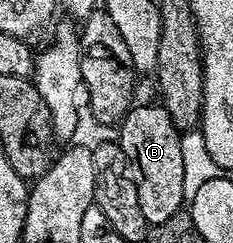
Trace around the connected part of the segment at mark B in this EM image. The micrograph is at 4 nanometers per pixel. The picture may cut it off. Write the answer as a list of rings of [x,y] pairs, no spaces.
[[[161,105],[155,107],[132,106],[118,124],[119,148],[125,153],[127,163],[131,166],[131,176],[137,185],[137,197],[141,200],[141,213],[145,213],[148,225],[169,221],[184,206],[184,162],[181,157],[181,132],[173,125],[169,113]]]

